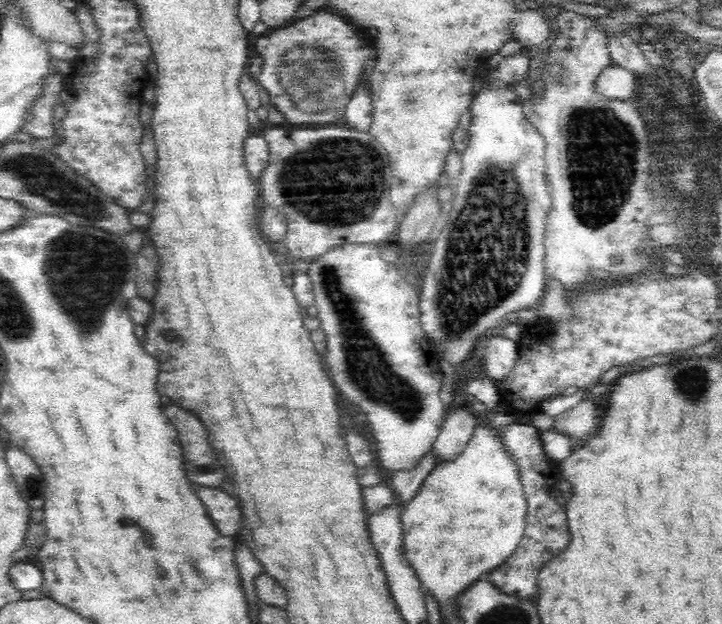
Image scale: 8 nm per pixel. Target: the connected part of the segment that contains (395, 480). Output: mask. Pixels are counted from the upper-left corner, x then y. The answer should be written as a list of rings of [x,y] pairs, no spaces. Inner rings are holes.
[[[432,448],[420,459],[420,463],[416,464],[415,468],[394,473],[394,476],[391,478],[392,482],[388,485],[399,498],[402,507],[413,500],[413,496],[416,496],[416,492],[420,490],[420,485],[424,483],[424,480],[437,466],[438,462],[438,457],[436,457],[434,448]]]

